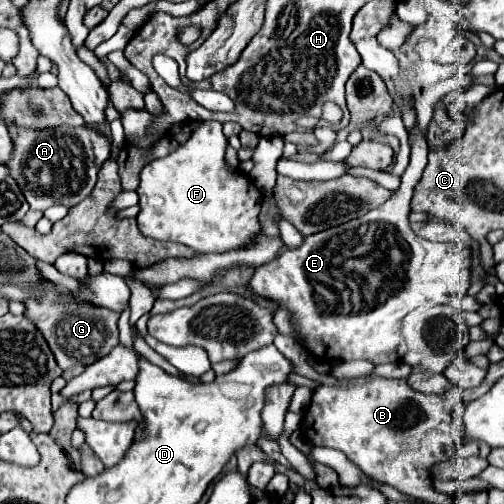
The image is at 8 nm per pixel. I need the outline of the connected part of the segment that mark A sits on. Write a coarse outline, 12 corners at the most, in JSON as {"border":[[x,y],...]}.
{"border":[[8,126],[30,210],[90,196],[110,142],[96,130]]}

